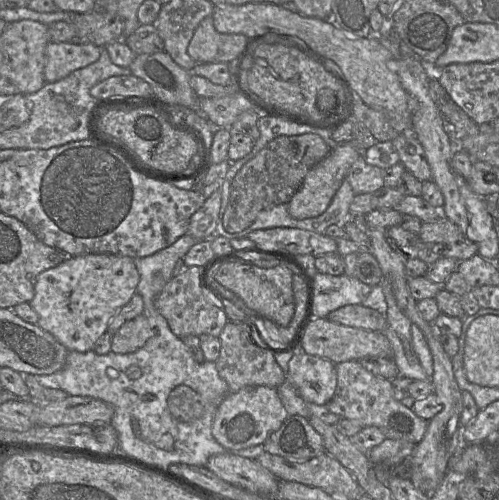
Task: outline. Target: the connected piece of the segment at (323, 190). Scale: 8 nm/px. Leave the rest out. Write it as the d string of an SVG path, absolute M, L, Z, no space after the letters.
M338 144L327 157L317 163L305 176L302 185L288 203L288 212L295 219L315 218L329 207L352 164L363 156L362 151L348 144Z

